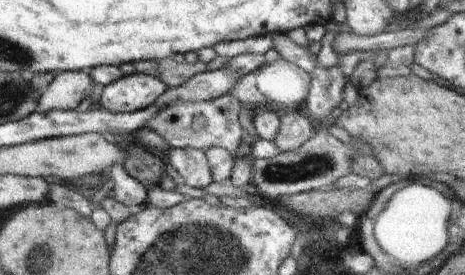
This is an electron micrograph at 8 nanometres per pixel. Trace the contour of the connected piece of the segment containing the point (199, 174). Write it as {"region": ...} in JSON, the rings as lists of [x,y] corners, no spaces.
{"region":[[[171,149],[167,159],[179,174],[181,181],[192,188],[204,189],[212,183],[212,172],[206,156],[197,149]]]}

